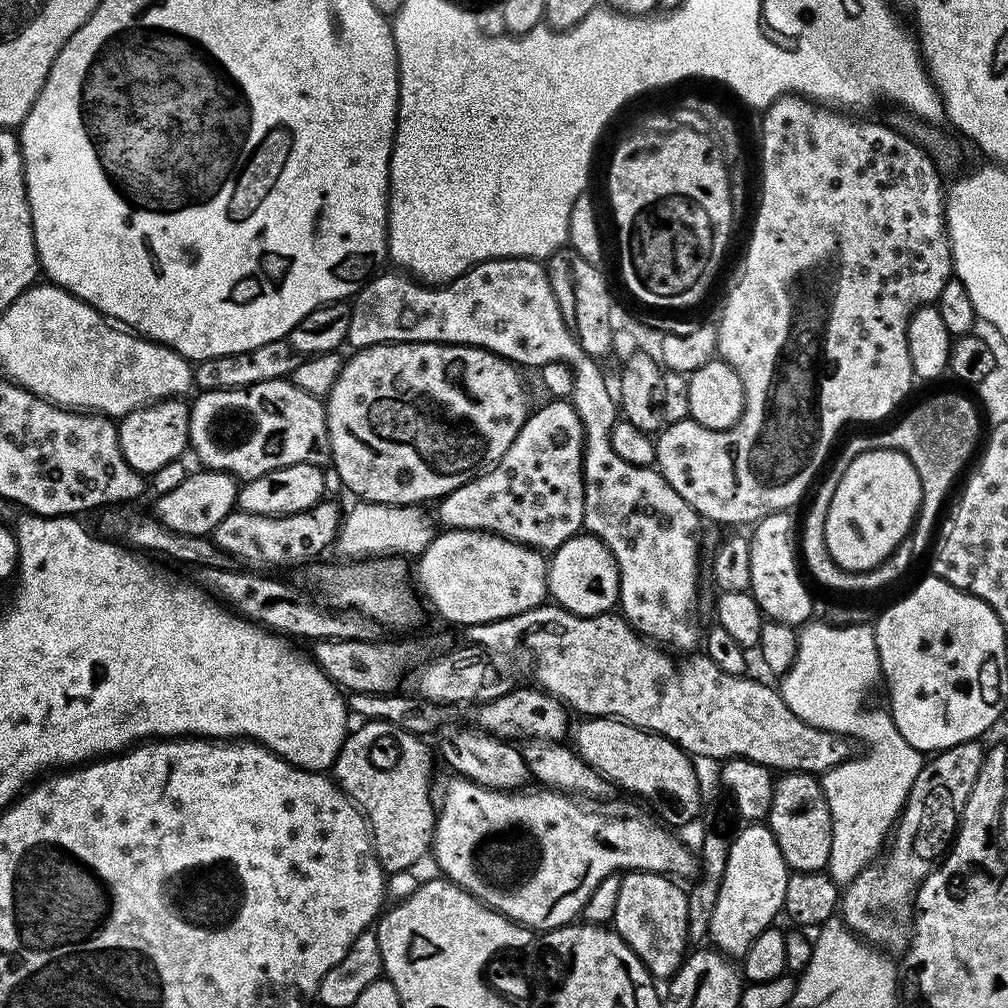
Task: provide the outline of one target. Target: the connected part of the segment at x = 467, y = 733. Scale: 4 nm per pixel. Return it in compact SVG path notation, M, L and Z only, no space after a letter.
M449 727L440 740L439 759L441 756L456 771L453 773L457 777L472 780L483 788L489 788L495 792L523 789L527 785L524 783L532 780L532 771L526 766L523 751L515 743L493 736L479 727L471 727L452 729Z

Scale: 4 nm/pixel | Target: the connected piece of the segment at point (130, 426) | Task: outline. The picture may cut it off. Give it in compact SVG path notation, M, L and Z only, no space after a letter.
M183 399L157 400L154 404L145 404L143 408L119 417L116 433L122 446L122 458L141 474L150 474L162 470L166 462L181 459L190 448L189 405Z

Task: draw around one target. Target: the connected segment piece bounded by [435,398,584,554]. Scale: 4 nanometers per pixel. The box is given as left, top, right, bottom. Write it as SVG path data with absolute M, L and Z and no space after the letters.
M552 398L541 408L533 407L528 413L518 438L510 442L510 450L494 467L481 472L470 482L458 486L435 505L436 516L448 530L461 528L475 532L493 532L506 540L524 544L528 548L551 554L566 542L570 534L582 528L584 503L584 427L574 410L571 399Z

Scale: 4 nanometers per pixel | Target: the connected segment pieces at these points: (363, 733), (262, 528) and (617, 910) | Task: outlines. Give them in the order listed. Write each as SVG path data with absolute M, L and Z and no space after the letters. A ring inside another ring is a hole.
M364 720L361 725L361 728L353 727L348 735L345 736L344 745L338 750L338 758L332 764L330 772L340 791L343 792L361 812L363 812L364 818L367 820L370 829L372 847L376 853L376 857L380 860L380 865L383 866L385 873L392 874L392 872L404 872L407 868L414 867L423 856L427 857L432 847L432 832L436 829L436 817L438 815L437 805L435 803L432 805L432 756L434 760L434 752L433 749L431 752L431 750L424 745L425 741L421 739L421 737L414 735L412 732L402 730L398 726L394 726L385 720ZM395 752L396 757L393 758L392 765L390 765L389 768L379 768L379 766L376 765L382 763L387 756L394 755Z
M325 498L312 508L307 508L285 516L267 516L266 514L250 514L233 510L218 522L218 526L210 537L213 544L231 556L233 561L251 566L256 570L272 570L268 568L288 568L291 564L304 564L315 558L319 552L330 549L336 543L336 537L342 523L342 508L331 504Z
M628 870L620 876L620 881L622 890L618 890L618 906L614 906L611 921L614 931L634 954L638 954L652 977L660 982L667 981L676 975L690 948L686 926L688 893L675 879L659 872Z

